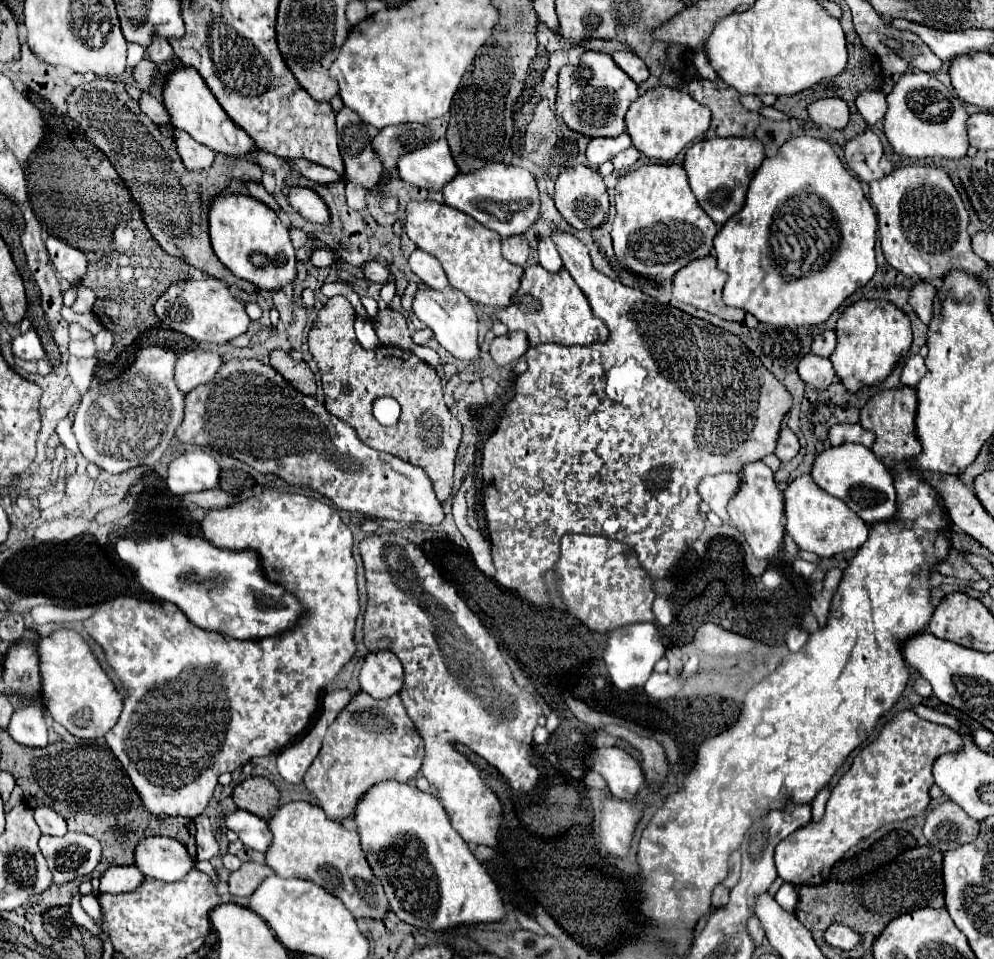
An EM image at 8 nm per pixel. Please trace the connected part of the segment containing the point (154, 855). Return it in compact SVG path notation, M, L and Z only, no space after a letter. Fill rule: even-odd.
M151 835L135 847L135 867L145 875L159 881L177 881L193 869L195 861L189 859L187 849L175 839Z

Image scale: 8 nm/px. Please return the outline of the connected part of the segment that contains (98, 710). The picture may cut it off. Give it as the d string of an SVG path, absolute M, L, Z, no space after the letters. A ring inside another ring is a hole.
M59 629L39 639L39 661L45 707L49 703L51 717L61 723L71 735L81 739L97 739L103 737L117 723L123 709L123 699L113 681L99 665L91 645L85 643L77 631Z

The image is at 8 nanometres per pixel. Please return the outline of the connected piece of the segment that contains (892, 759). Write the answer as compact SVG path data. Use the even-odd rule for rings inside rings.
M899 711L893 717L893 721L885 725L881 735L853 759L851 769L839 779L837 787L833 789L825 805L825 817L821 819L821 823L809 823L797 829L775 847L775 867L777 867L779 877L791 885L811 885L815 877L813 873L829 875L831 867L845 855L847 849L851 849L863 837L869 837L883 823L903 821L903 819L923 813L931 801L929 787L933 785L933 775L931 775L933 761L943 753L957 751L959 747L961 747L961 739L949 727L925 721L915 711Z

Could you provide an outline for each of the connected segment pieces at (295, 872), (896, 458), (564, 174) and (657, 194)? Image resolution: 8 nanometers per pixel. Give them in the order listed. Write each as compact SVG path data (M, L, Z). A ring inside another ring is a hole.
M307 801L279 805L269 819L269 829L273 833L273 841L265 853L265 865L269 865L279 877L295 877L317 883L335 897L341 897L355 919L381 919L385 915L389 903L381 883L373 877L365 861L355 831L331 821L321 807Z
M897 387L897 389L879 391L861 409L861 425L873 431L877 437L871 451L887 467L903 463L909 457L915 457L921 453L921 443L915 437L915 411L917 411L917 393L913 387Z
M585 165L569 167L559 173L555 181L553 201L555 201L557 211L563 215L563 219L575 229L595 229L603 225L609 215L609 195L607 195L603 177Z
M643 165L625 173L615 187L617 215L613 221L615 257L627 271L661 281L679 267L711 253L717 235L715 223L697 205L681 165ZM667 273L667 275L665 275Z

